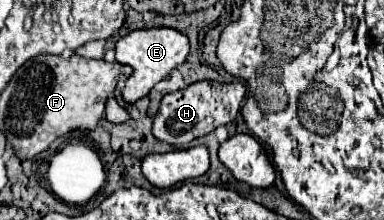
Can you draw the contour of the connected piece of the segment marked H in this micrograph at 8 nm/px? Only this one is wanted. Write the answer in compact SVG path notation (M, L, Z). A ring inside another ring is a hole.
M200 80L200 82L194 82L182 90L170 92L162 98L160 110L154 118L152 132L158 140L164 140L168 144L188 144L194 138L200 138L222 124L234 122L234 118L240 112L244 94L246 94L246 84L242 80L234 80L234 82Z

